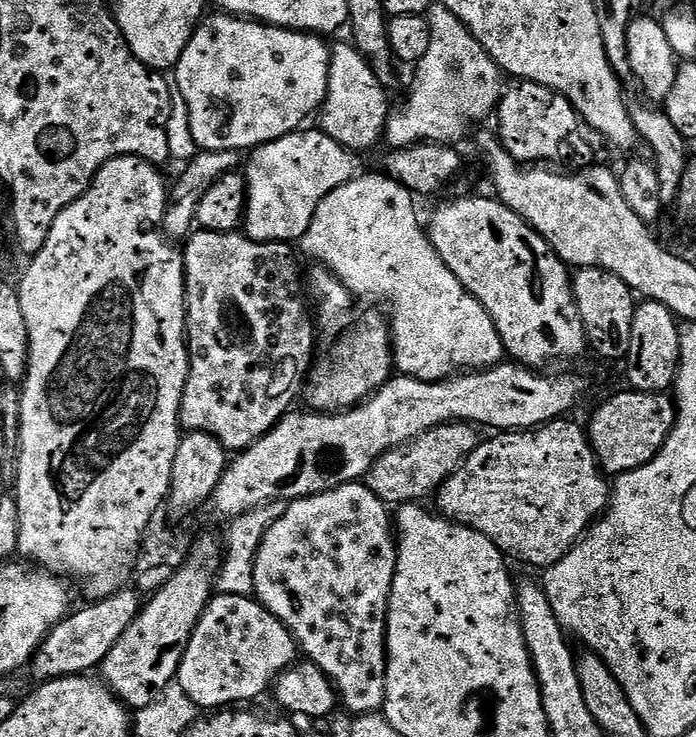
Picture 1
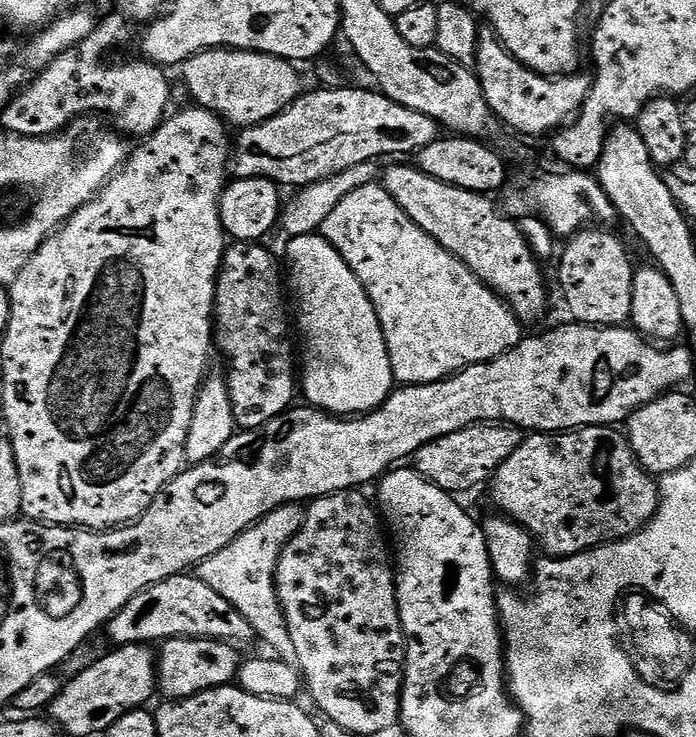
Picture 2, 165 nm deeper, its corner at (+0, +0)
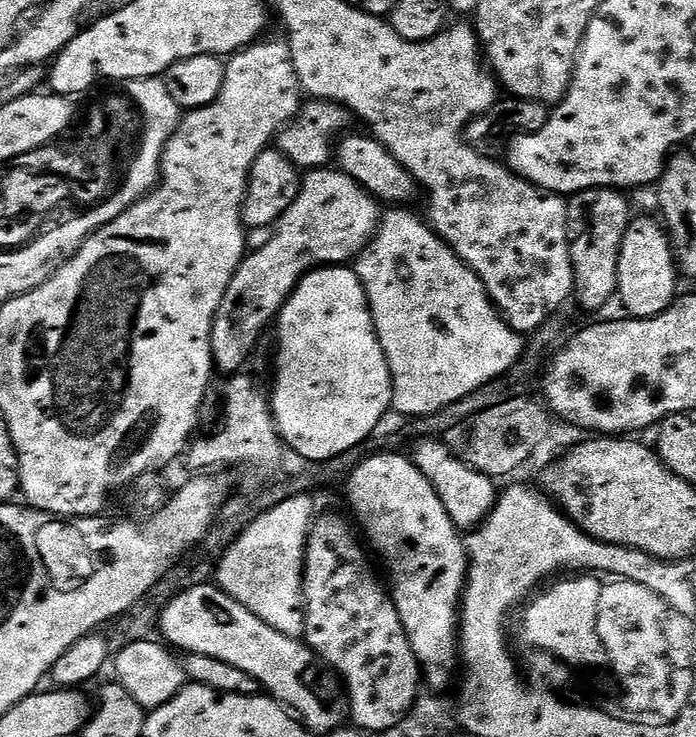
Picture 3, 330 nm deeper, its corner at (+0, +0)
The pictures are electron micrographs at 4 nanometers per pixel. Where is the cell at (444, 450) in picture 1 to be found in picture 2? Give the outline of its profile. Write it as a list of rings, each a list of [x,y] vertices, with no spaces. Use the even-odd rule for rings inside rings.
[[[500,422],[472,424],[422,446],[415,454],[414,467],[421,476],[425,476],[443,492],[461,494],[460,492],[468,492],[479,484],[487,485],[497,466],[514,452],[521,439],[521,429],[505,426]]]

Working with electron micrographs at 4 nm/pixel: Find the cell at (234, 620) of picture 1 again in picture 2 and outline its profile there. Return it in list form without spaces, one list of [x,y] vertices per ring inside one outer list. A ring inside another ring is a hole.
[[[179,636],[176,640],[163,641],[159,645],[156,661],[156,682],[159,695],[164,695],[163,699],[171,702],[197,696],[199,692],[205,692],[211,688],[223,688],[231,685],[235,681],[236,671],[239,670],[242,663],[242,656],[239,656],[236,651],[237,649],[227,640],[199,640]]]

